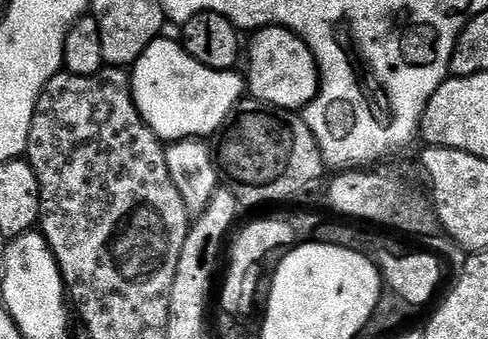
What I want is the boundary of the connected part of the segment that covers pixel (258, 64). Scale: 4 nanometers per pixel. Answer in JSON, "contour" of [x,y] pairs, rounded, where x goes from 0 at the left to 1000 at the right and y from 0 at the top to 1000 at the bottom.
{"contour":[[[545,77],[537,88],[523,91],[514,103],[516,139],[506,139],[504,183],[508,171],[508,206],[504,204],[504,265],[527,301],[543,301],[555,313],[568,313],[580,324],[600,330],[621,327],[635,310],[656,268],[656,204],[648,195],[648,168],[639,147],[619,121],[600,88],[588,88],[576,77]]]}

